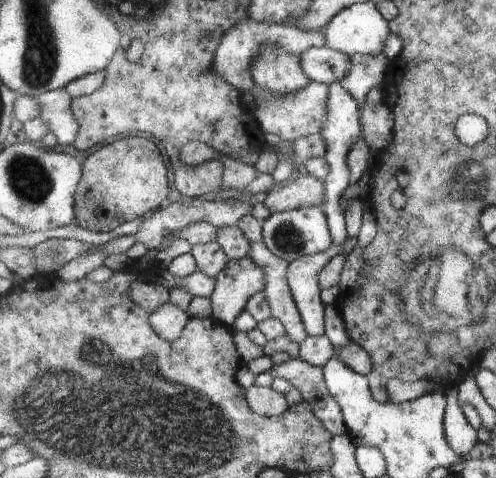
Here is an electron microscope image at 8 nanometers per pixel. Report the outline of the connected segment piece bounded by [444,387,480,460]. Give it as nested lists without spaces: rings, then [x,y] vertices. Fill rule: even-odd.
[[[458,388],[447,389],[448,407],[444,418],[444,429],[451,448],[463,460],[472,456],[473,449],[480,441],[477,439],[477,432],[465,416],[462,406],[458,401]]]

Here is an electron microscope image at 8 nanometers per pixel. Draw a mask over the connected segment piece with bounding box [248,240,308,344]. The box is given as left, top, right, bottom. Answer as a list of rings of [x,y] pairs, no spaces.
[[[250,242],[249,257],[266,274],[265,292],[272,308],[272,316],[286,326],[286,334],[301,344],[307,337],[301,311],[289,288],[287,273],[290,262],[275,256],[266,242]]]

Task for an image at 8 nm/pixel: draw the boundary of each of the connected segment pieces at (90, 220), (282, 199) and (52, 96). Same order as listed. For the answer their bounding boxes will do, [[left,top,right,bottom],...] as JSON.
[[75,137,169,232],[264,174,326,213],[37,89,80,146]]

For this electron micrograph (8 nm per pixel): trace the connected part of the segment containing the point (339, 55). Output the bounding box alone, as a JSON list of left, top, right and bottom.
[301,44,352,85]

